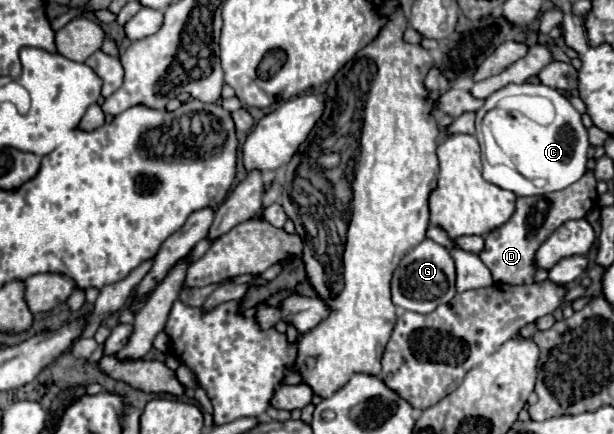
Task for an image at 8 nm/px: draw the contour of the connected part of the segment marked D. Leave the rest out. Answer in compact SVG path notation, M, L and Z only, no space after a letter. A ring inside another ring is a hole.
M588 170L576 184L566 190L552 192L548 196L532 196L532 198L518 198L516 212L508 224L492 230L484 236L484 250L478 254L480 260L490 270L494 282L500 284L532 284L536 266L536 250L542 242L564 222L578 220L588 214L596 206L596 176ZM594 196L594 198L592 198Z

